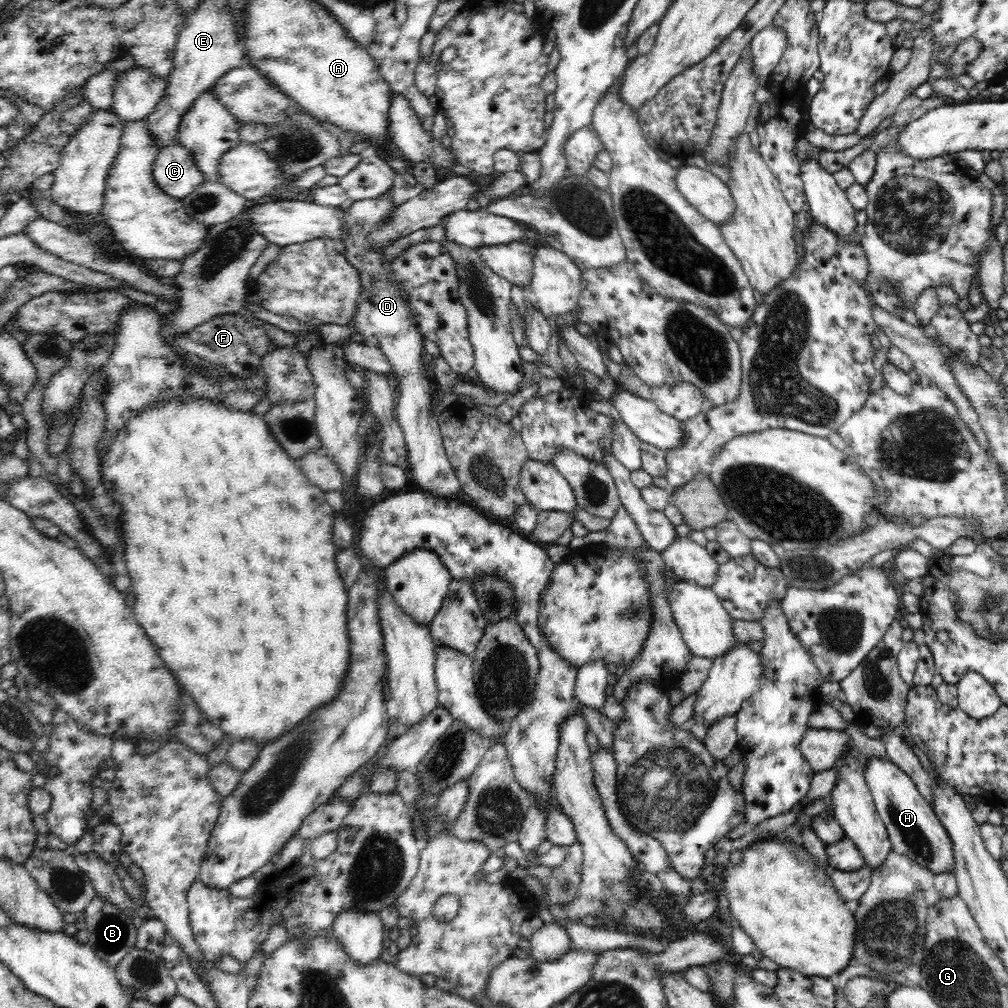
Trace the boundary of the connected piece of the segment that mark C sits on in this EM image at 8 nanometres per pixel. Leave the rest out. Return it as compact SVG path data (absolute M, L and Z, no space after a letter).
M178 140L163 146L153 165L154 183L176 199L183 200L205 181L192 151Z

